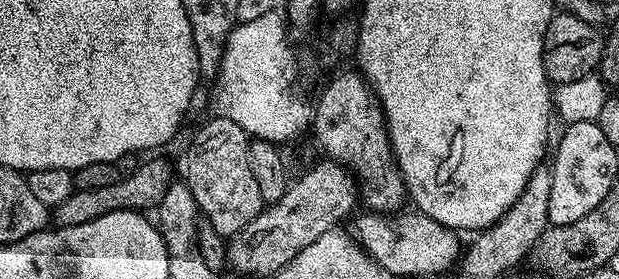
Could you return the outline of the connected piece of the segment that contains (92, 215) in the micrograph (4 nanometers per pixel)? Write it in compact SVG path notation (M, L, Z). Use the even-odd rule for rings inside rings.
M143 159L135 172L124 182L116 182L116 186L99 186L97 190L76 190L60 206L52 209L52 220L59 228L76 226L84 222L92 222L104 214L112 214L116 210L142 212L157 209L158 203L164 198L164 190L175 179L174 172L166 160Z

